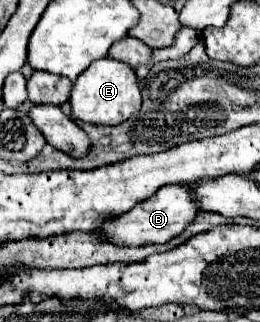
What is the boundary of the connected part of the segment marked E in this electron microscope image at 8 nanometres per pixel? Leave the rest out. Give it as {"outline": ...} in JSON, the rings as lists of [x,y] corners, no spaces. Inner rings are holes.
{"outline":[[[110,57],[94,61],[94,65],[90,65],[76,79],[72,95],[70,95],[70,105],[72,105],[72,117],[80,121],[88,121],[96,125],[118,125],[126,121],[142,105],[142,95],[140,95],[134,69]]]}

